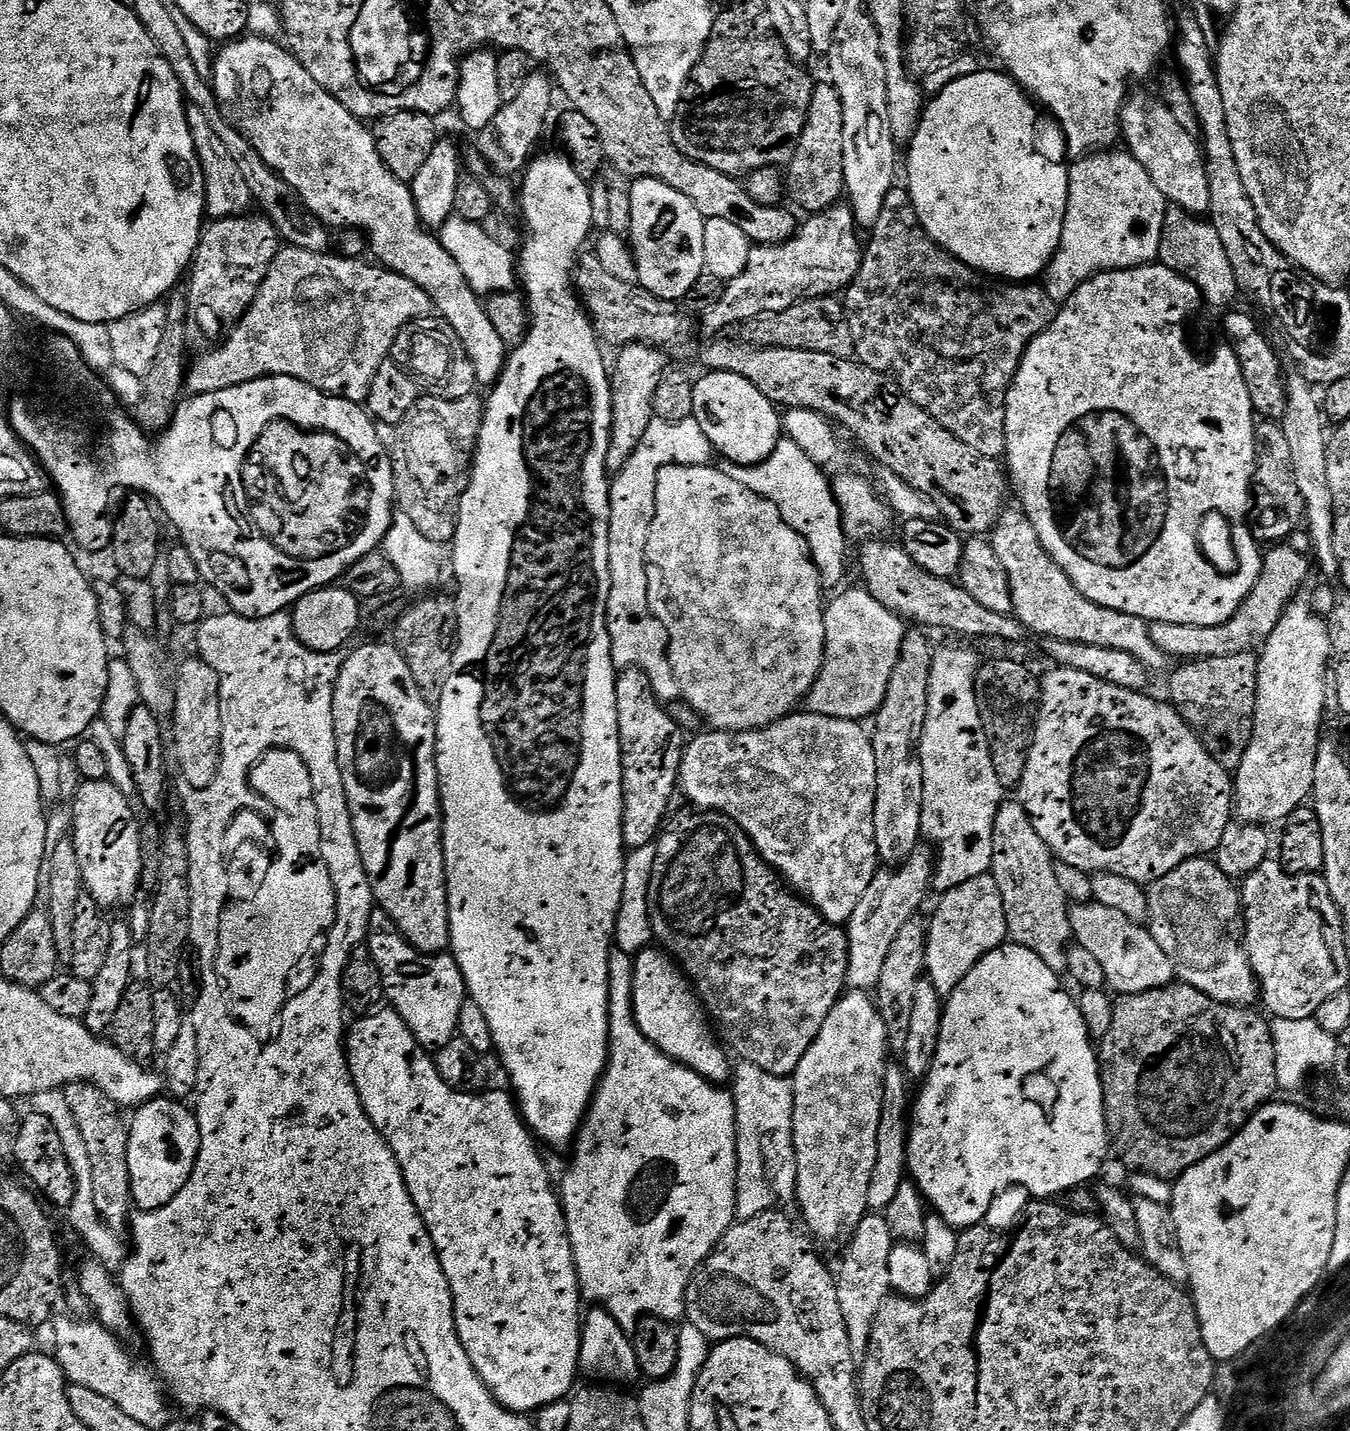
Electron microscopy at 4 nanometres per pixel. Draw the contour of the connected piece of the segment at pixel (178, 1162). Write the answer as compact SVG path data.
M157 1098L135 1109L128 1130L128 1169L132 1200L140 1212L166 1206L192 1177L200 1153L200 1127L196 1113L179 1099Z

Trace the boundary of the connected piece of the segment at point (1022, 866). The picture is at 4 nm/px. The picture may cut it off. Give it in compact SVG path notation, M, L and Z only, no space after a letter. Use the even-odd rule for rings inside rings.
M1006 799L998 810L997 817L994 818L993 844L994 856L990 878L996 883L995 891L998 893L999 903L1004 906L1004 920L1008 923L1011 939L1016 939L1019 947L1028 948L1034 954L1038 954L1038 958L1042 958L1046 966L1059 969L1065 963L1066 949L1073 939L1072 927L1068 921L1070 904L1058 886L1056 864L1052 853L1048 851L1046 842L1038 838L1032 823L1024 813L1024 808L1015 799ZM1012 840L1018 840L1018 844L1012 847Z

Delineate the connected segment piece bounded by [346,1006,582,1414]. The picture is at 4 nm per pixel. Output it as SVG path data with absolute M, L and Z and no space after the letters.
M388 1006L381 1007L376 1011L380 1010L381 1012L376 1012L373 1016L362 1017L353 1028L351 1025L346 1032L348 1069L352 1075L354 1086L358 1090L360 1105L364 1107L370 1122L380 1131L380 1136L396 1156L410 1198L428 1228L438 1258L442 1262L442 1270L450 1282L458 1336L466 1354L470 1354L470 1362L478 1370L478 1376L482 1378L482 1382L488 1387L490 1394L494 1394L494 1398L503 1408L521 1414L539 1413L548 1405L563 1401L563 1396L567 1397L573 1391L572 1383L575 1382L576 1376L578 1377L580 1372L580 1334L582 1331L580 1300L582 1301L582 1293L561 1197L558 1195L557 1189L556 1192L552 1189L548 1168L544 1165L539 1150L536 1149L538 1147L537 1141L528 1125L524 1123L523 1116L520 1115L517 1101L509 1093L508 1097L507 1091L504 1090L473 1094L459 1092L456 1088L452 1088L440 1077L435 1059L417 1042L414 1034L410 1034L406 1022L402 1022L399 1014L393 1012Z

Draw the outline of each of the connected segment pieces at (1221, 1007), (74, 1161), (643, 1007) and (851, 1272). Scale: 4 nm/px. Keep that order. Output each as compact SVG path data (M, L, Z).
M1172 982L1172 992L1162 992L1159 988L1151 988L1148 992L1133 992L1125 995L1121 1004L1117 1003L1111 1010L1111 1017L1107 1021L1108 1033L1104 1036L1100 1048L1098 1044L1098 1064L1102 1069L1102 1085L1104 1087L1104 1119L1110 1140L1116 1143L1116 1152L1120 1160L1133 1172L1149 1172L1163 1177L1171 1170L1176 1160L1176 1151L1180 1144L1195 1138L1199 1132L1204 1132L1216 1120L1216 1115L1223 1108L1228 1108L1259 1076L1269 1075L1272 1067L1272 1029L1256 1012L1251 1012L1248 1006L1237 1006L1214 1001L1206 994L1192 989L1189 985Z
M53 1090L36 1092L31 1096L30 1104L32 1104L31 1111L35 1115L47 1118L54 1126L54 1130L58 1130L58 1138L62 1138L62 1150L66 1150L66 1158L72 1167L72 1173L76 1179L76 1193L66 1209L66 1215L68 1215L69 1222L72 1223L73 1230L80 1235L81 1242L93 1252L89 1253L99 1263L112 1270L119 1269L126 1259L126 1244L124 1252L124 1244L120 1241L121 1237L105 1224L98 1206L94 1206L94 1190L92 1189L94 1178L92 1177L90 1154L86 1150L86 1138L82 1138L78 1118L74 1118L74 1110L70 1110L70 1102L66 1102L63 1091Z
M649 946L634 956L632 1013L638 1030L642 1030L645 1038L654 1046L658 1046L658 1050L666 1053L671 1060L686 1065L717 1086L723 1085L729 1079L729 1053L722 1047L705 1013L704 1005L676 961L659 947Z
M878 1212L867 1213L847 1239L838 1270L836 1269L838 1306L846 1326L847 1338L850 1340L851 1352L857 1358L863 1357L868 1349L870 1330L878 1307L891 1291L888 1282L888 1258L895 1245L892 1231L883 1215Z

